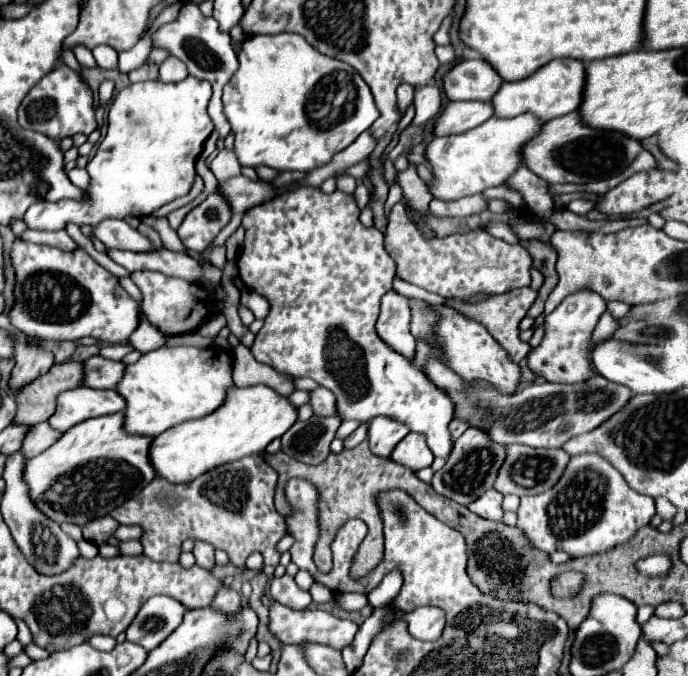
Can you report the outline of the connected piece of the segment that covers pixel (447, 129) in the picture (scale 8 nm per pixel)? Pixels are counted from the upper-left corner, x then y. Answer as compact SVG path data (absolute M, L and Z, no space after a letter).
M449 102L435 124L435 136L467 132L495 116L491 102Z

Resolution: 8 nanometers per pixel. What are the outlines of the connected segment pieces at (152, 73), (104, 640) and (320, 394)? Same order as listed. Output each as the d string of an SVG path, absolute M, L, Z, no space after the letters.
M143 64L141 68L129 72L131 82L145 82L145 80L155 80L157 78L157 66L153 64Z
M93 636L93 638L89 638L89 644L97 650L113 650L117 642L110 636Z
M317 388L311 392L311 402L315 416L327 418L327 416L337 416L337 406L335 406L335 394L327 388Z

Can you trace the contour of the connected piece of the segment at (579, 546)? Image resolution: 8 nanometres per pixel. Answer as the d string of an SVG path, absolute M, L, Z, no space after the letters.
M577 454L571 456L563 476L549 492L521 498L517 514L517 526L529 536L535 548L549 554L565 550L571 558L579 558L607 552L609 548L633 538L641 526L651 522L655 502L651 496L629 488L621 472L617 472L617 468L613 468L603 456Z

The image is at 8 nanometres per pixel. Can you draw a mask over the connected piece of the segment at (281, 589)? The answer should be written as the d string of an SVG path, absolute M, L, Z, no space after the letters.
M285 574L281 578L273 578L269 592L275 602L281 602L291 610L305 610L311 606L311 594L301 590L295 584L293 576L289 576L289 574Z

